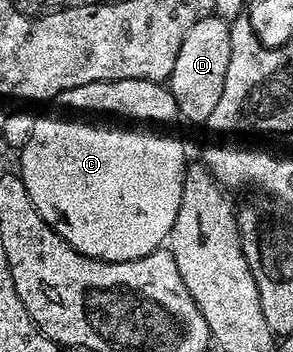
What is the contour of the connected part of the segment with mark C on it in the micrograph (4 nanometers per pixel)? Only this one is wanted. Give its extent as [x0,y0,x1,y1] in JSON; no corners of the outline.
[18,80,184,262]

